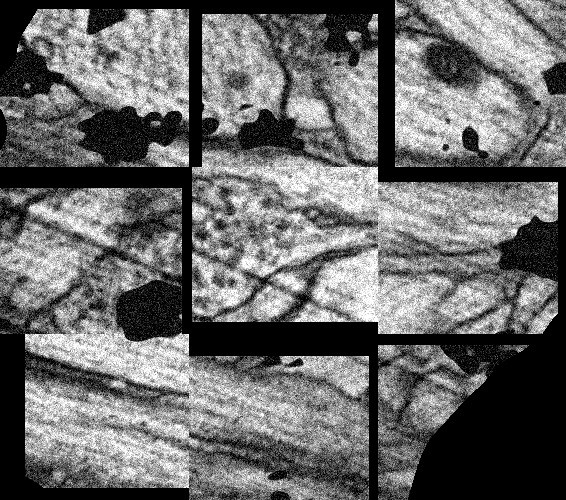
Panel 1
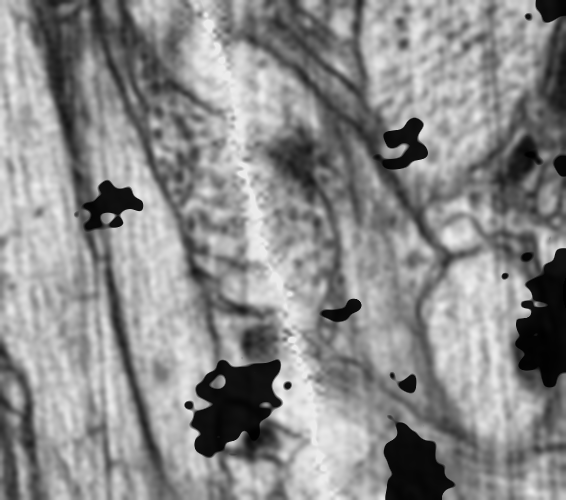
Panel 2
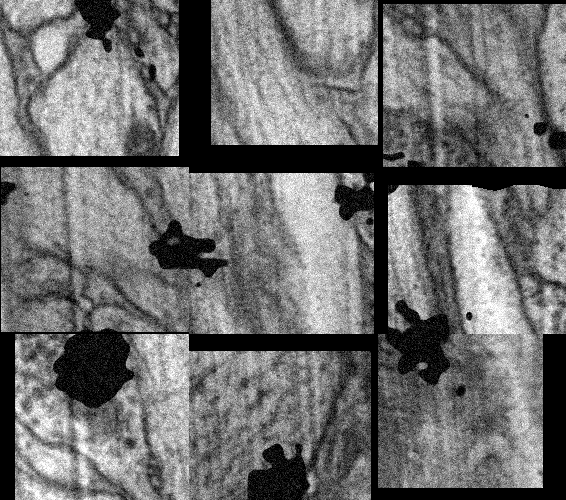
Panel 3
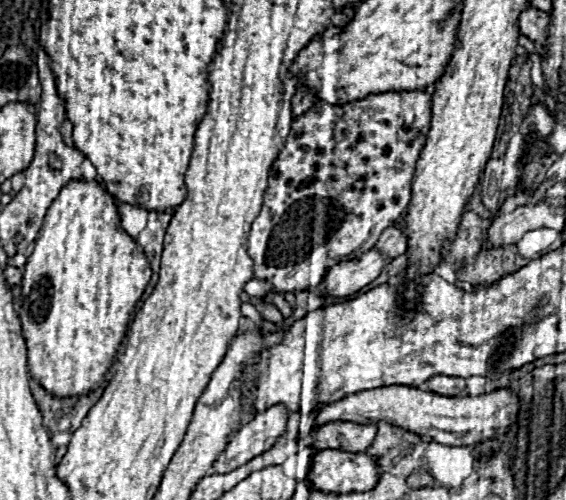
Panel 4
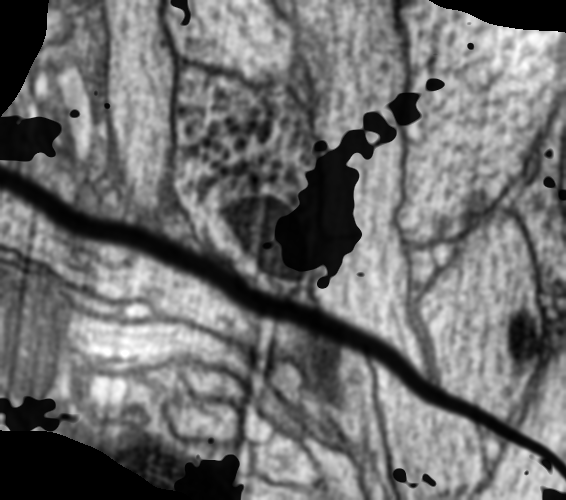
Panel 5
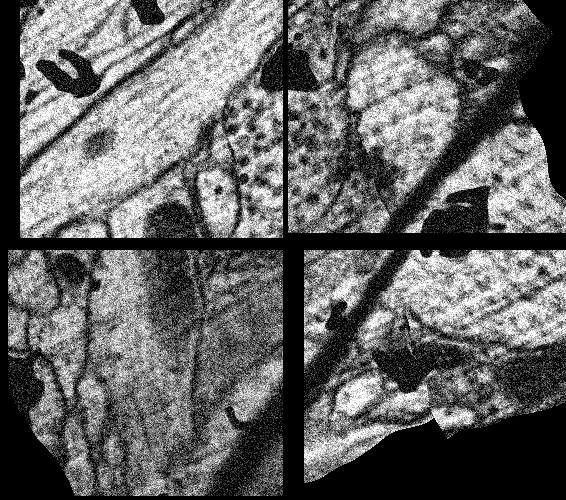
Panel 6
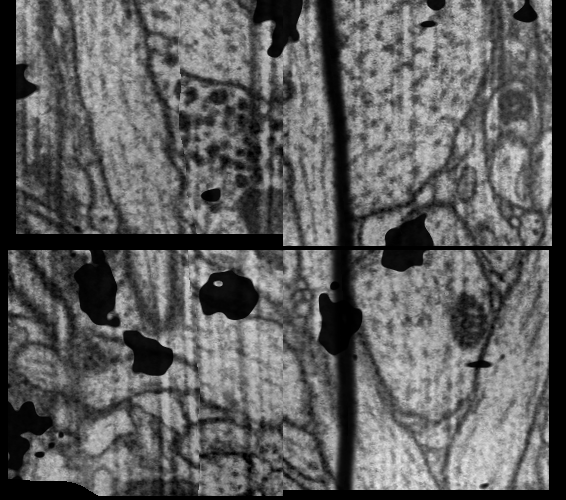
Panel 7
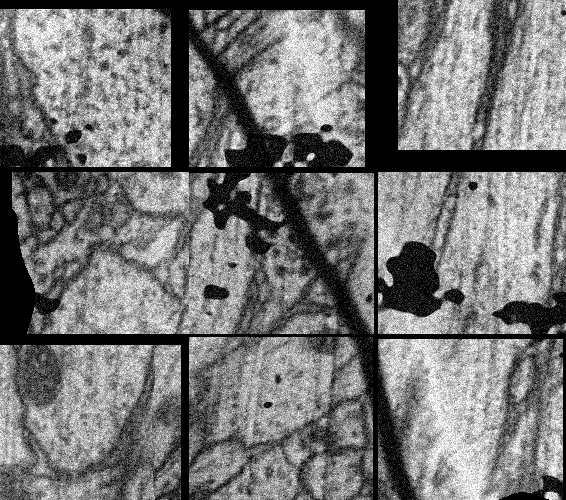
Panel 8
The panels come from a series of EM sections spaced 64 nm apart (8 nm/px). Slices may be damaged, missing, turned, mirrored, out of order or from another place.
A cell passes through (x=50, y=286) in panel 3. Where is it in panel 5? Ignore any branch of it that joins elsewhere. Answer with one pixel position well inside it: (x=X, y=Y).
(x=213, y=383)

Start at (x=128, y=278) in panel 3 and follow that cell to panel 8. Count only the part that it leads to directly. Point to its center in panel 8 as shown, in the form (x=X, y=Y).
(x=212, y=467)

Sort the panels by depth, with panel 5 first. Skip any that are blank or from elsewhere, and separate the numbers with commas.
5, 4, 7, 3, 1, 8, 2, 6

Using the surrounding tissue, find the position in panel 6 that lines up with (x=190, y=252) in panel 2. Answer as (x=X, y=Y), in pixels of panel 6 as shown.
(x=220, y=117)

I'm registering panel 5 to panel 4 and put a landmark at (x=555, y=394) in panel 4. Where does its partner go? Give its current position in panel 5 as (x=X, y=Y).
(x=20, y=303)

